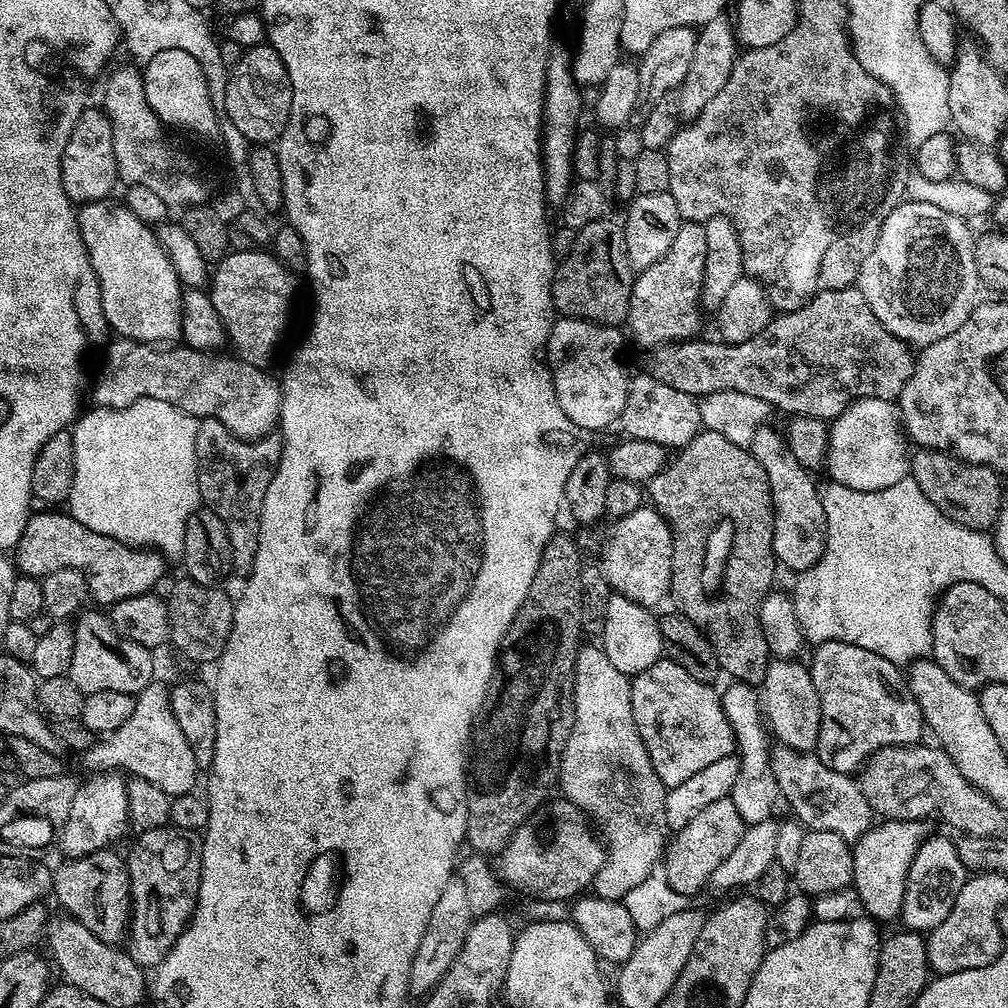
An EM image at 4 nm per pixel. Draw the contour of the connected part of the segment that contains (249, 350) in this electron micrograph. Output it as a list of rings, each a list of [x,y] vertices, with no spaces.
[[[268,250],[251,252],[229,251],[215,265],[210,276],[210,295],[218,318],[222,318],[224,330],[240,359],[268,366],[280,339],[288,332],[292,320],[292,299],[296,296],[293,273],[281,266]]]

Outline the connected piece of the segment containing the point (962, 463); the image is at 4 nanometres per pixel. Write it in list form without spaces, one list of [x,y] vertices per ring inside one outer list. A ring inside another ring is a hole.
[[[917,447],[910,456],[910,478],[918,482],[922,494],[954,522],[967,528],[992,530],[1000,513],[1000,504],[1006,498],[1006,492],[1000,485],[1001,473],[985,464],[971,464],[950,452],[939,452],[936,448]]]

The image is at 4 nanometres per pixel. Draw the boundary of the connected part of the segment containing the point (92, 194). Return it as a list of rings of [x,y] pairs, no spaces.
[[[85,107],[78,122],[74,122],[74,130],[66,142],[66,150],[62,150],[60,159],[62,186],[76,206],[89,204],[95,200],[108,200],[111,197],[112,187],[118,184],[112,123],[103,107],[92,107]]]

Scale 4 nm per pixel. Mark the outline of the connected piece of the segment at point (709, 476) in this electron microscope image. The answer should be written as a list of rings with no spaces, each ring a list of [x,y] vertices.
[[[701,430],[686,447],[679,449],[675,453],[674,459],[665,464],[661,472],[654,474],[654,478],[647,481],[646,496],[650,501],[651,507],[659,511],[672,528],[673,566],[670,596],[672,600],[676,599],[677,605],[675,604],[675,607],[681,616],[690,618],[690,622],[694,622],[694,626],[698,626],[706,634],[710,646],[714,646],[714,654],[718,658],[721,669],[726,672],[729,671],[732,674],[730,676],[733,681],[740,681],[753,686],[763,685],[770,663],[770,653],[766,634],[763,633],[763,624],[759,620],[759,608],[769,592],[773,591],[774,584],[772,584],[772,579],[776,576],[776,568],[778,569],[778,561],[772,548],[773,511],[770,483],[767,482],[766,470],[755,460],[745,445],[730,442],[730,438],[722,438],[722,434]]]

